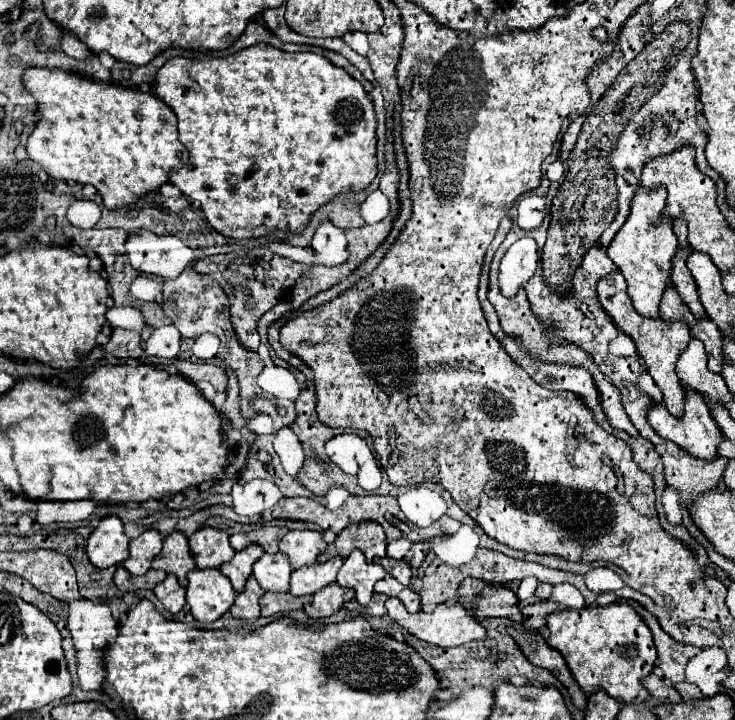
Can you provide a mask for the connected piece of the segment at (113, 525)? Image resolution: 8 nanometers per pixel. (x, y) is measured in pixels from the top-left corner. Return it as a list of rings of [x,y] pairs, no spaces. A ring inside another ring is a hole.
[[[104,517],[86,543],[86,555],[98,569],[120,565],[128,559],[128,537],[118,517]]]

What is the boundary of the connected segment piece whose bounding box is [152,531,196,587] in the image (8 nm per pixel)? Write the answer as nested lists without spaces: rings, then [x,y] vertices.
[[[170,533],[166,539],[164,539],[164,547],[162,551],[158,553],[158,557],[154,559],[152,563],[154,569],[162,569],[166,573],[174,573],[180,581],[182,587],[188,585],[188,579],[186,579],[186,573],[196,569],[196,563],[194,563],[194,557],[190,553],[190,547],[188,547],[188,539],[184,537],[184,533]]]

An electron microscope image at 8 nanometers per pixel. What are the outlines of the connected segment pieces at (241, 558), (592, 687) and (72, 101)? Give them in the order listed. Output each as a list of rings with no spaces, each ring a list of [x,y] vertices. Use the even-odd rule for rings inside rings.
[[[248,545],[246,549],[238,551],[232,561],[224,563],[220,567],[220,571],[230,579],[232,587],[236,593],[242,593],[244,591],[244,585],[246,585],[246,579],[252,575],[252,565],[264,555],[264,551],[260,549],[260,545]]]
[[[612,603],[606,607],[586,605],[582,609],[554,611],[546,619],[550,631],[548,645],[558,649],[568,669],[586,695],[604,689],[612,699],[622,703],[641,703],[649,696],[642,679],[656,665],[656,647],[644,619],[628,603]]]
[[[44,67],[26,69],[24,87],[36,97],[38,111],[42,113],[34,133],[28,137],[26,151],[30,159],[40,163],[52,179],[94,185],[110,211],[132,205],[148,193],[158,191],[168,183],[170,171],[180,169],[188,157],[184,145],[178,141],[176,115],[156,95],[86,79],[70,71]]]

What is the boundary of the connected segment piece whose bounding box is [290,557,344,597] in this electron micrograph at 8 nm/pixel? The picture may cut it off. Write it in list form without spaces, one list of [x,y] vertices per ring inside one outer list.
[[[332,557],[326,563],[314,563],[310,567],[298,569],[292,573],[292,581],[290,581],[290,593],[294,597],[302,597],[302,595],[314,595],[316,591],[324,589],[326,585],[336,581],[336,575],[342,567],[342,557]]]

